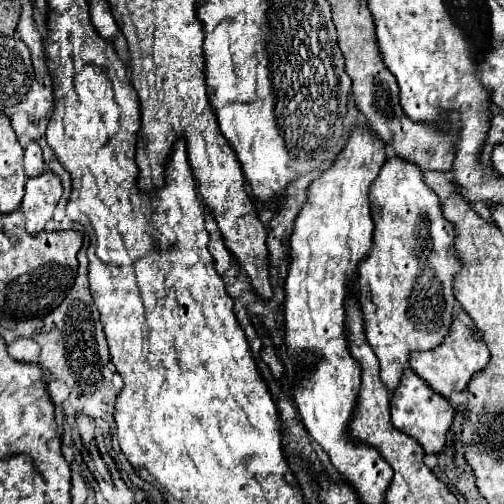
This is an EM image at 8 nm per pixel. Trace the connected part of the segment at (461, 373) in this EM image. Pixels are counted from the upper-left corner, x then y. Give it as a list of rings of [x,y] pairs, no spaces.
[[[458,312],[454,316],[454,324],[450,330],[450,336],[438,346],[434,352],[414,352],[410,358],[410,368],[438,394],[448,398],[454,390],[466,390],[468,382],[472,380],[474,374],[484,370],[490,362],[490,352],[486,348],[486,342],[482,340],[480,332],[476,330],[474,322],[466,312]]]

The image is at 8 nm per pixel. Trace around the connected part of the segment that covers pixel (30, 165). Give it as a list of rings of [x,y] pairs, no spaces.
[[[30,142],[24,152],[24,170],[28,176],[38,176],[46,172],[46,164],[42,160],[42,148],[38,142]]]

